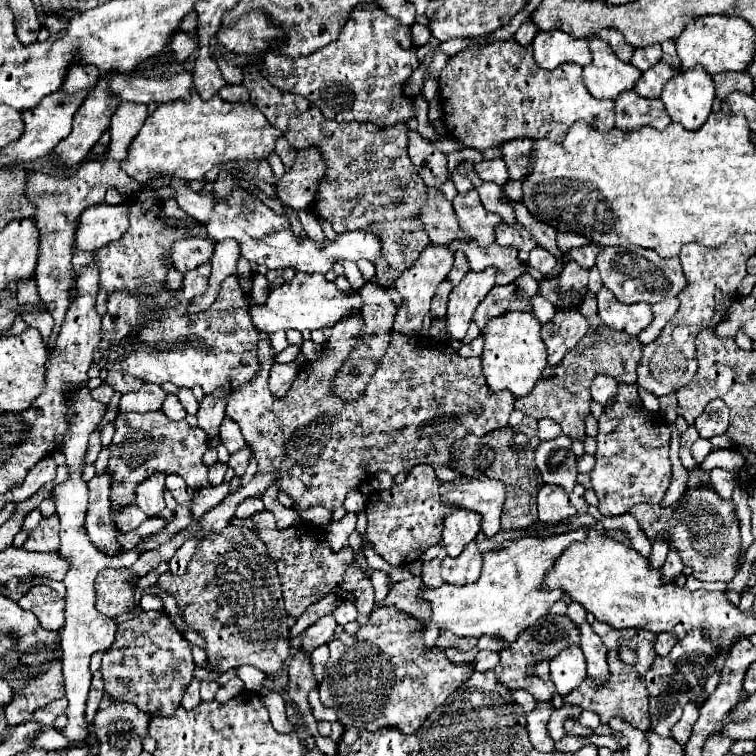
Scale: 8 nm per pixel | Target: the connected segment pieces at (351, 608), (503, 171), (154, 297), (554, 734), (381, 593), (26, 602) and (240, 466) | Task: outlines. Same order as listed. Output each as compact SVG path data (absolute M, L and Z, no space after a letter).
M343 600L343 602L337 606L337 610L333 612L337 624L341 624L341 626L345 626L347 622L353 622L353 620L357 618L357 614L359 614L359 612L357 612L355 604L349 602L349 600Z
M495 158L495 160L481 160L477 164L473 164L473 170L477 172L477 176L485 182L495 182L499 186L503 186L509 176L507 176L507 166L501 158Z
M203 264L193 272L185 274L183 290L177 296L171 296L169 290L163 288L143 288L137 296L129 292L115 292L115 296L107 298L107 314L103 316L103 342L99 350L95 350L95 364L105 370L121 370L131 376L137 376L143 382L173 382L175 386L201 386L205 394L213 396L215 400L227 402L231 392L239 390L245 382L255 378L259 372L259 358L257 358L257 344L259 344L259 330L251 324L251 316L243 312L243 292L239 288L239 280L229 276L223 282L223 292L219 300L207 310L197 312L195 316L183 316L183 308L187 308L187 300L197 296L199 292L207 290L207 278L211 274L211 264Z
M563 704L559 710L555 710L549 718L549 732L551 732L551 738L555 742L561 740L565 736L565 730L563 727L564 721L569 716L577 716L581 712L579 706L573 706L573 704Z
M371 570L369 578L371 578L373 588L375 588L375 604L381 604L389 592L387 590L387 574L379 572L379 570Z
M45 584L33 586L19 600L19 604L23 606L23 610L31 610L45 630L59 630L65 624L65 600L55 596L53 588Z
M245 444L245 448L243 448L243 450L239 450L239 452L231 454L231 458L229 458L229 466L235 470L235 474L237 474L237 476L241 476L241 478L243 478L245 470L247 470L247 464L249 464L249 458L251 458L251 448L249 448L247 444Z

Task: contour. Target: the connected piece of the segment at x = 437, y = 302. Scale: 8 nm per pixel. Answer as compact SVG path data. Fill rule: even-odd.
M447 280L437 286L435 296L433 296L433 300L431 300L431 318L435 318L435 320L445 318L445 306L447 306L447 298L449 298L451 288L453 288L453 286L451 286Z

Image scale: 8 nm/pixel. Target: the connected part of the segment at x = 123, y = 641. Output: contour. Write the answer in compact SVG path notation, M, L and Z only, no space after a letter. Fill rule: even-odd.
M143 612L141 616L119 624L115 642L103 654L101 674L105 692L113 700L131 700L139 710L153 716L171 716L193 680L195 662L189 642L163 612Z

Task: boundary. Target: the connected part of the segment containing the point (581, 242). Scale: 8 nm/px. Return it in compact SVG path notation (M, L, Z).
M561 232L557 234L557 246L567 252L567 248L575 248L575 246L585 246L589 244L591 238L587 236L581 236L581 234L575 234L575 232Z

